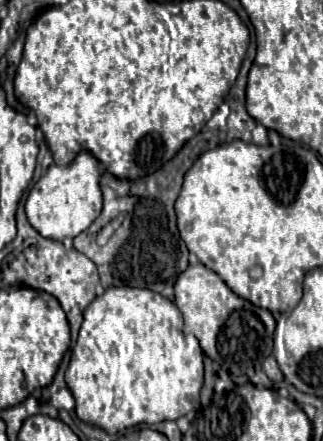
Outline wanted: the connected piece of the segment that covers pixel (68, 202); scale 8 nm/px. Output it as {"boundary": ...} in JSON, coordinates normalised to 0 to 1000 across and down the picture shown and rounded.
{"boundary":[[[251,345],[214,376],[158,376],[121,404],[84,444],[77,481],[90,508],[133,540],[189,549],[195,540],[232,540],[269,522],[307,490],[313,463],[319,444],[307,426],[307,367],[276,345]]]}

